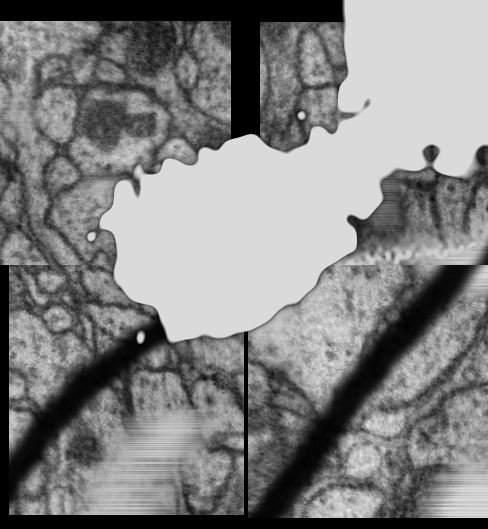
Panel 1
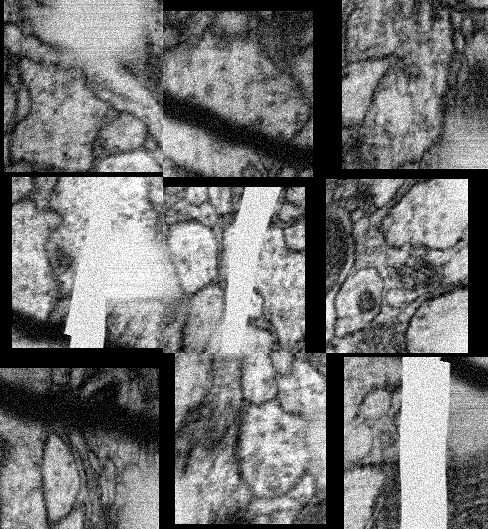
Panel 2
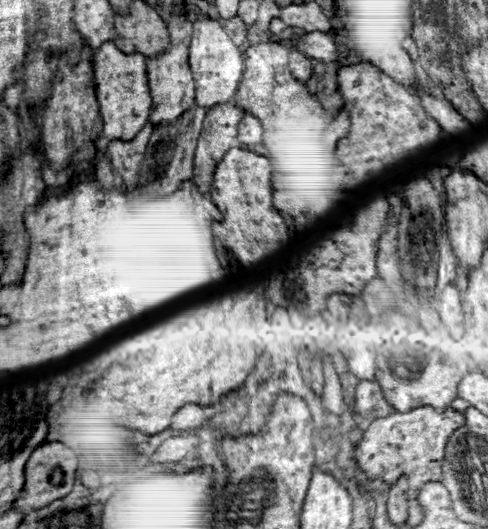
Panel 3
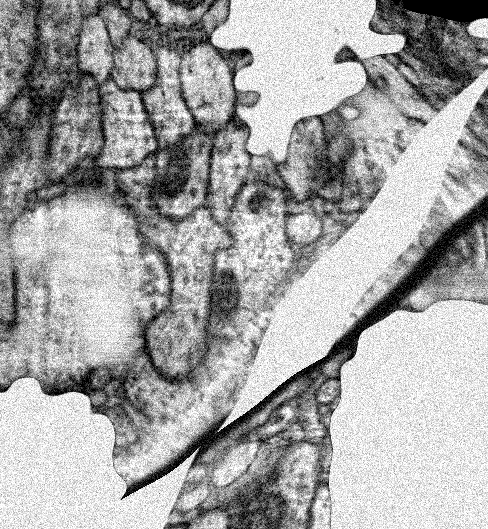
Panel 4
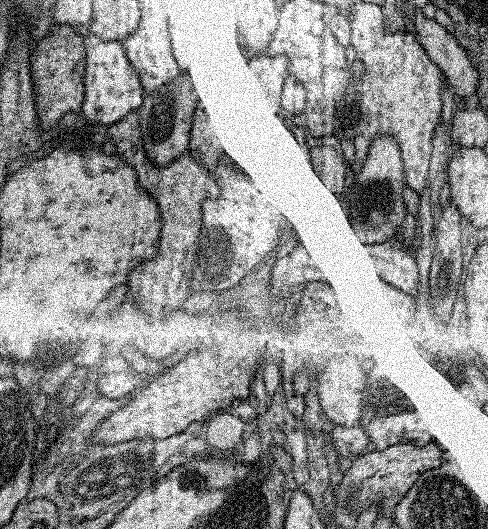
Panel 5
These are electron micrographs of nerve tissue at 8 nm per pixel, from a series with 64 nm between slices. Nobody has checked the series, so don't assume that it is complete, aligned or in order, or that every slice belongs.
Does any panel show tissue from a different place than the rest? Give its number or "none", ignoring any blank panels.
none

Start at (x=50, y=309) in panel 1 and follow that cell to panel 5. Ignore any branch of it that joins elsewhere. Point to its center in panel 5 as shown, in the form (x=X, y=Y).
(x=340, y=25)

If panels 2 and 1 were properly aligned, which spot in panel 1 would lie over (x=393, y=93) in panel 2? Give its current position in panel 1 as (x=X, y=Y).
(x=68, y=494)

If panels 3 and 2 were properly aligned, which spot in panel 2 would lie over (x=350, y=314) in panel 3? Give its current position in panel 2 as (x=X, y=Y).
(x=72, y=376)

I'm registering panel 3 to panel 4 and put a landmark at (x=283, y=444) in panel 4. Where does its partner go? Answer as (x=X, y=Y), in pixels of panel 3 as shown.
(x=275, y=398)

